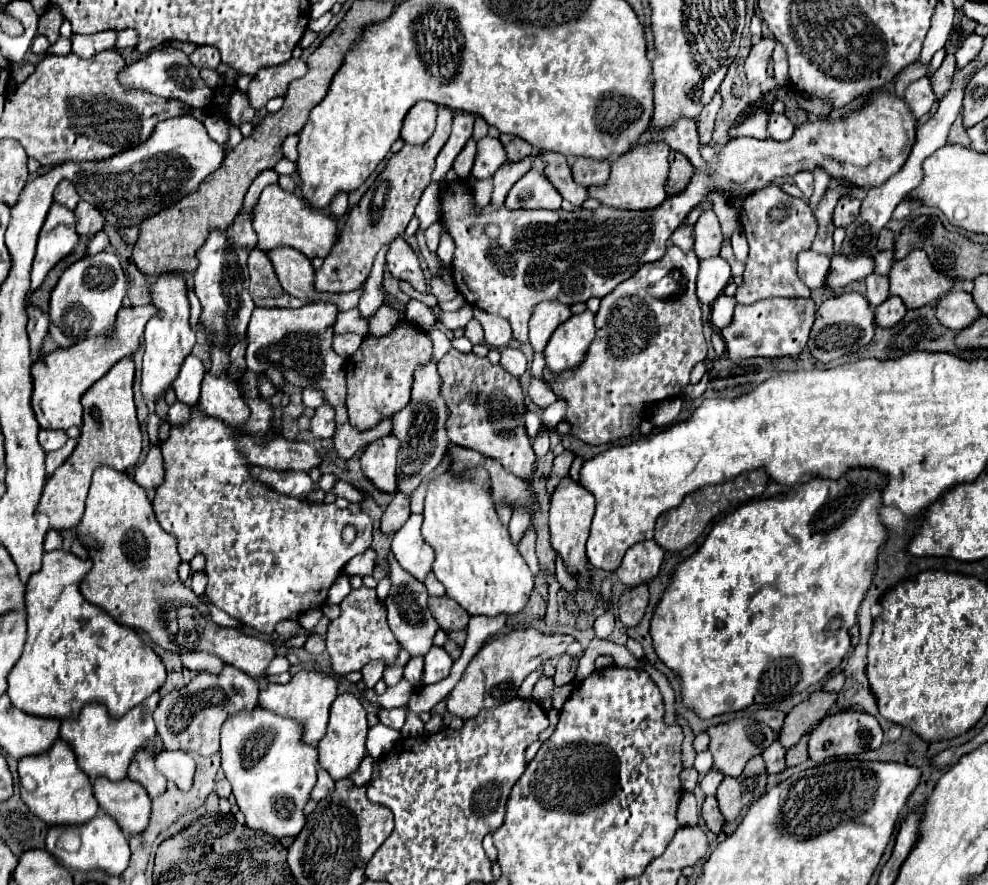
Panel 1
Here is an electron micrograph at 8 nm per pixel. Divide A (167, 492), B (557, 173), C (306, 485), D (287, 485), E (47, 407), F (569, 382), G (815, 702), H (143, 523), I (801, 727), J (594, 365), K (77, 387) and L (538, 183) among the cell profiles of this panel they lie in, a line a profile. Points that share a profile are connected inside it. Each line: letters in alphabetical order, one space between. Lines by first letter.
A
B
C D
E K
F J
G I
H
L

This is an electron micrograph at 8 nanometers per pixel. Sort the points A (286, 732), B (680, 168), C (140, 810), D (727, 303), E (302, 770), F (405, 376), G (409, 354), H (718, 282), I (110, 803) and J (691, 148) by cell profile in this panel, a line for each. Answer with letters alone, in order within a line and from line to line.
A E
B
C I
D
F G
H
J

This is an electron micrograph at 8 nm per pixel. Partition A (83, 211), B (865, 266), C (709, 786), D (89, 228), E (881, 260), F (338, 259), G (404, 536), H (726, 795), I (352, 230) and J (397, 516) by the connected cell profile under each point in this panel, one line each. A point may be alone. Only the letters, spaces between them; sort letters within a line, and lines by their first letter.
A D
B
C
E
F I
G
H
J

